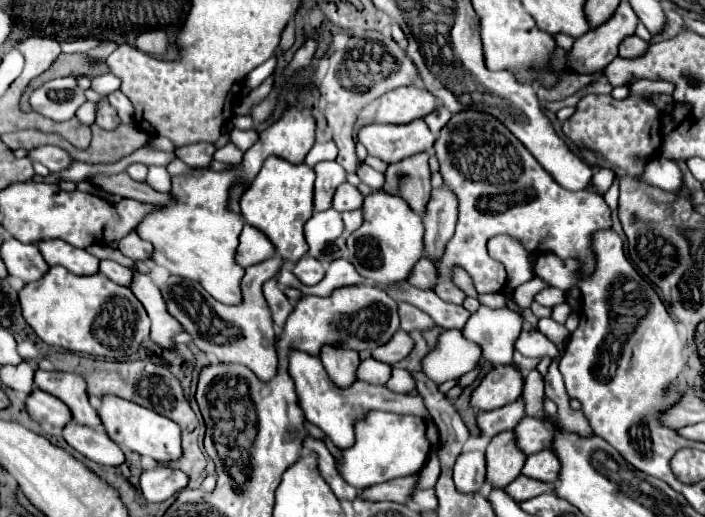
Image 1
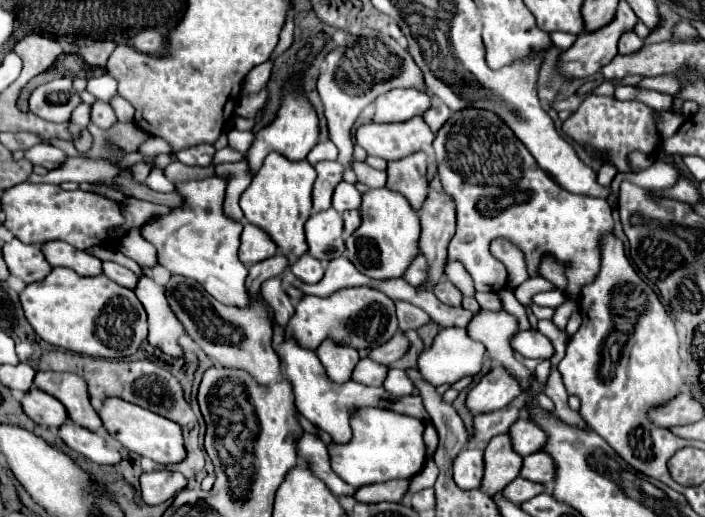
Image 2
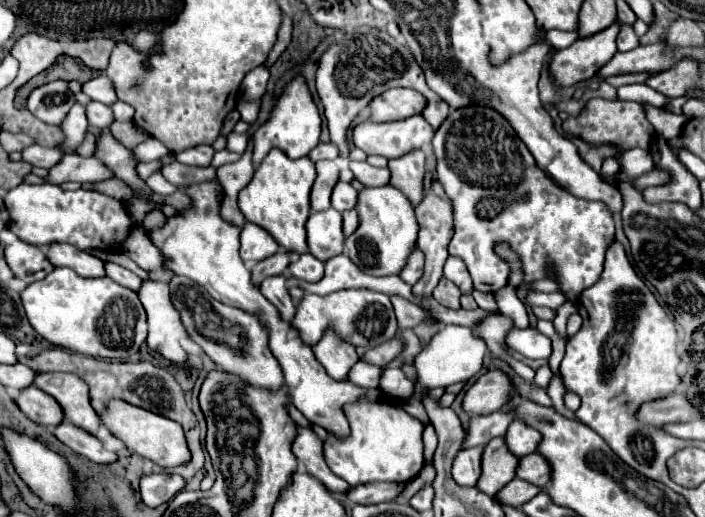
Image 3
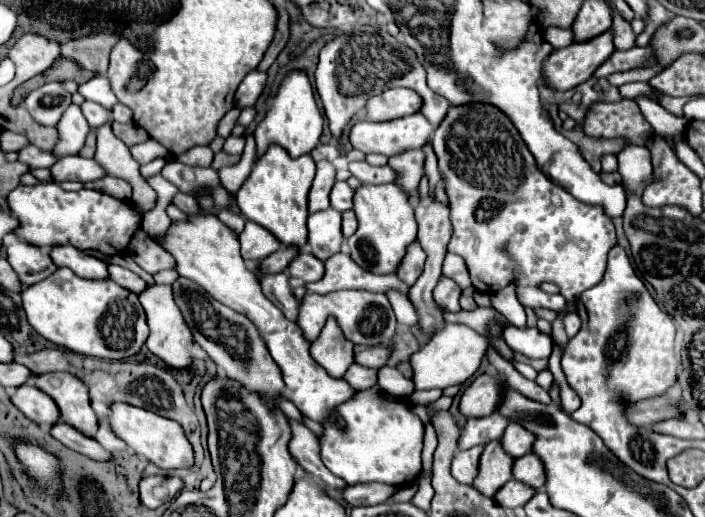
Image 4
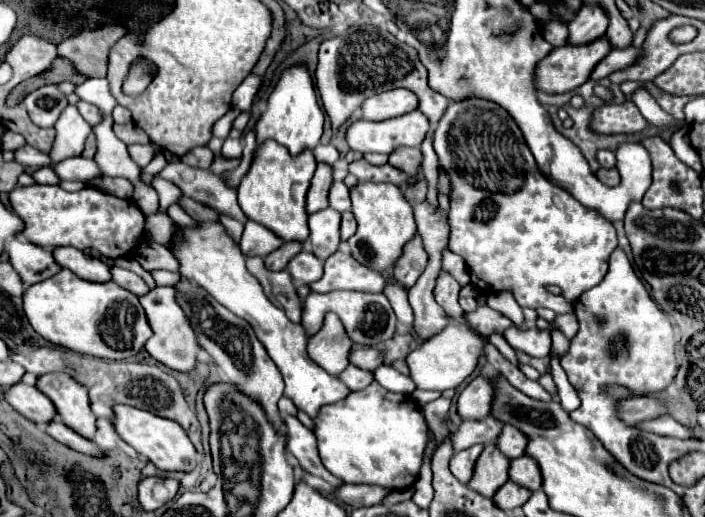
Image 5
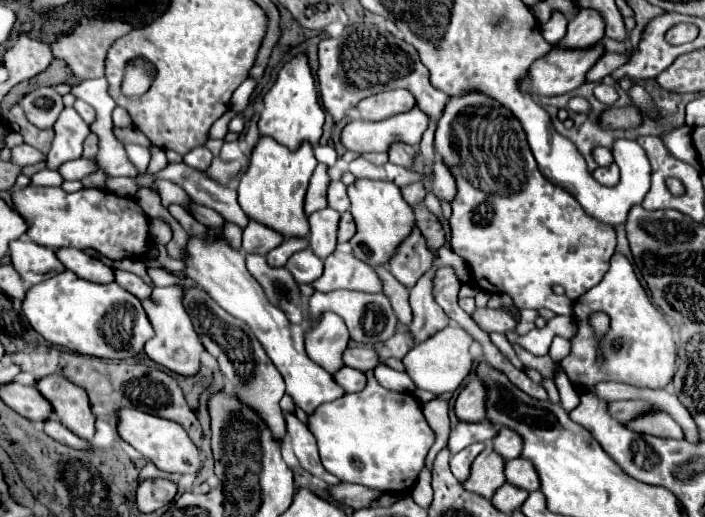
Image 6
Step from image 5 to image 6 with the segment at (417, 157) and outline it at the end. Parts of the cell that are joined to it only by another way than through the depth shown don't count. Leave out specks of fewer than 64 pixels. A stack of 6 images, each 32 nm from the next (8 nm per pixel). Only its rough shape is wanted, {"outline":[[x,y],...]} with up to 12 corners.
{"outline":[[394,142],[388,150],[390,162],[408,168],[414,152],[404,142]]}

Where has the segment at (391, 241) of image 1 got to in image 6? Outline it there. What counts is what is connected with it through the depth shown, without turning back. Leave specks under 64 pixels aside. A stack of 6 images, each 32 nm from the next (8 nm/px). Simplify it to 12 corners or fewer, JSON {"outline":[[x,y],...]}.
{"outline":[[392,182],[348,186],[354,256],[386,264],[414,212]]}

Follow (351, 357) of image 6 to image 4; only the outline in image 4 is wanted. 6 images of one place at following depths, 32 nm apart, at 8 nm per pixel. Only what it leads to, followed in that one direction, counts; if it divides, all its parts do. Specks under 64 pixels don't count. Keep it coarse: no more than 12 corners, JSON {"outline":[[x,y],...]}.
{"outline":[[386,346],[356,352],[356,362],[382,368],[388,360]]}

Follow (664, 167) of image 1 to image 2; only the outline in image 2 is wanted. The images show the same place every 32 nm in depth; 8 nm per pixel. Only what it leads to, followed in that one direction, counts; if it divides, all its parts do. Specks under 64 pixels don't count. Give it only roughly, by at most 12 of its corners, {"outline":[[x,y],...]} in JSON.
{"outline":[[660,160],[628,180],[642,188],[670,188],[676,168]]}

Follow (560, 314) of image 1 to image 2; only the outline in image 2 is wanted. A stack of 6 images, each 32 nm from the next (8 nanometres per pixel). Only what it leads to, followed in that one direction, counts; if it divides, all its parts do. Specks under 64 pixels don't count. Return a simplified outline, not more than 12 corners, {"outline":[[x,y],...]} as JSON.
{"outline":[[572,300],[556,308],[552,322],[566,328],[570,314],[578,310]]}

